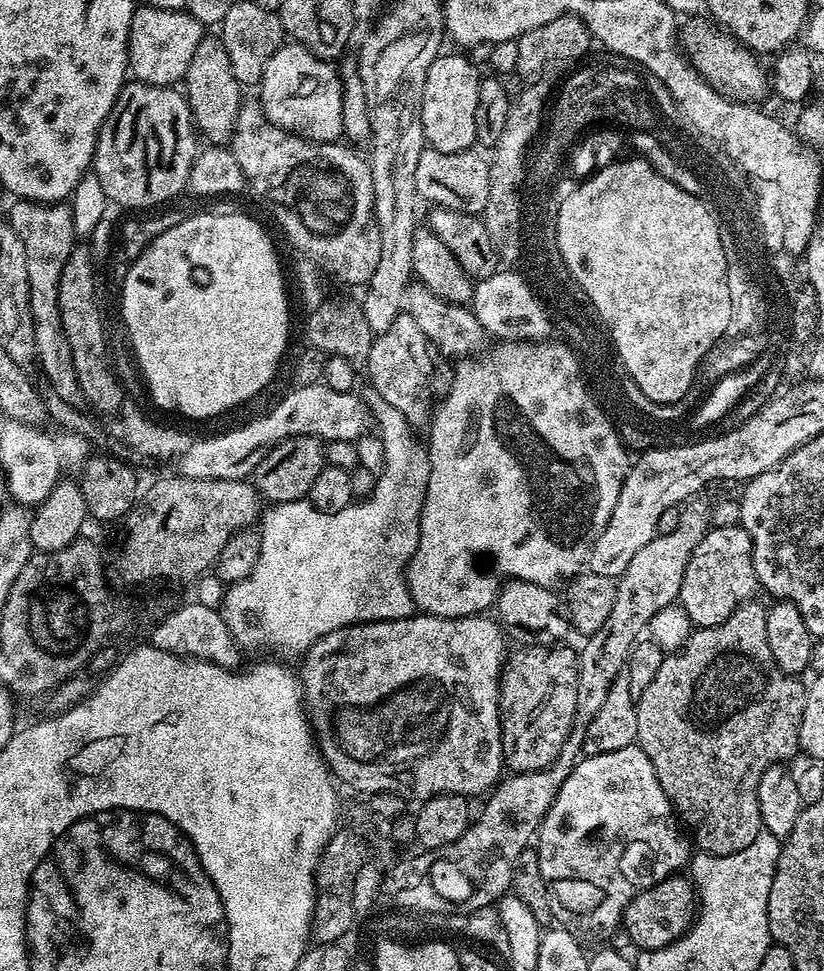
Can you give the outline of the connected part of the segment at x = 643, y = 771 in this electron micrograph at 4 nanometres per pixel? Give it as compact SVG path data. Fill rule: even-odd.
M639 746L614 750L610 754L584 756L583 759L577 763L576 767L572 769L571 774L566 778L566 782L562 782L562 786L558 790L558 794L550 806L550 810L544 815L544 819L541 820L538 829L538 841L540 840L540 844L537 843L535 849L538 854L538 862L542 866L542 878L548 880L548 893L552 899L553 917L555 917L557 921L570 926L571 931L579 934L581 937L603 936L604 938L615 932L615 930L621 927L626 906L642 891L642 889L654 886L658 881L664 880L667 876L677 875L677 873L683 869L680 867L682 867L683 864L685 867L685 865L689 863L689 841L687 839L684 841L683 838L680 837L680 832L682 833L682 828L678 823L678 817L671 802L666 798L666 794L662 790L658 778L654 774L654 766L650 766L650 758L646 758L646 754Z

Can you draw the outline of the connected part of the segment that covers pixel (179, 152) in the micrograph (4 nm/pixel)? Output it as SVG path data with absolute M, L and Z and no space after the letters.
M125 83L96 139L94 171L107 199L113 205L116 203L124 208L132 208L128 210L148 210L153 206L167 205L164 204L167 200L174 199L182 190L184 192L189 187L188 175L198 151L192 132L194 133L194 121L192 112L188 109L188 101L175 87Z

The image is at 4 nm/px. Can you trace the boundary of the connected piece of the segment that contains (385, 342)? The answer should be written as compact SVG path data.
M401 314L394 318L394 322L390 322L390 328L385 332L379 333L373 339L372 349L366 361L366 369L368 368L368 376L371 387L378 390L378 394L382 394L382 398L386 398L386 402L390 402L390 406L394 406L399 413L408 419L409 425L413 429L423 429L429 423L430 413L434 408L434 399L432 400L432 379L436 376L436 364L432 361L434 357L434 349L429 344L426 334L422 334L422 329L418 327L418 322L414 322L414 318L410 318L407 314Z

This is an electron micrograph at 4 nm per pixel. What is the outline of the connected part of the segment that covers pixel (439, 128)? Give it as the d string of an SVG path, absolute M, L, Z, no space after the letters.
M441 54L430 62L420 103L420 121L427 147L446 154L469 151L476 144L474 114L478 111L478 86L482 72L467 55Z

